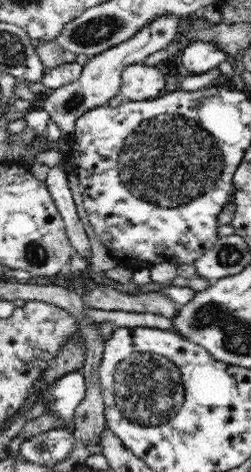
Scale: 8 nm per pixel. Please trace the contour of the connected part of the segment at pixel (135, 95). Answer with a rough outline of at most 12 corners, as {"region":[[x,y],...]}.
{"region":[[155,66],[123,69],[120,93],[127,101],[161,96],[165,77]]}

